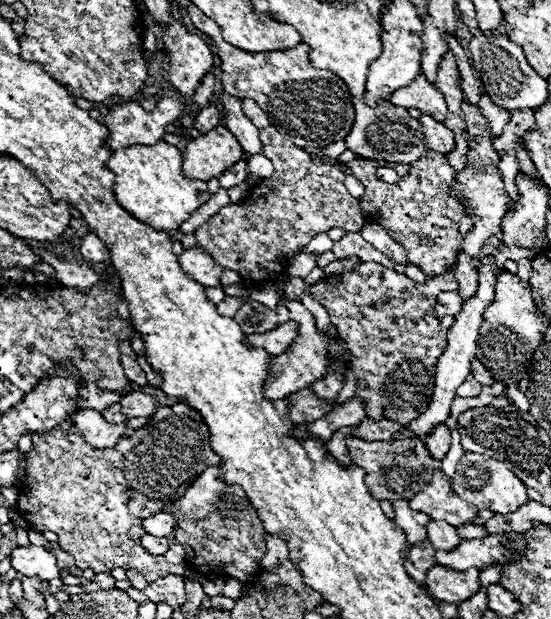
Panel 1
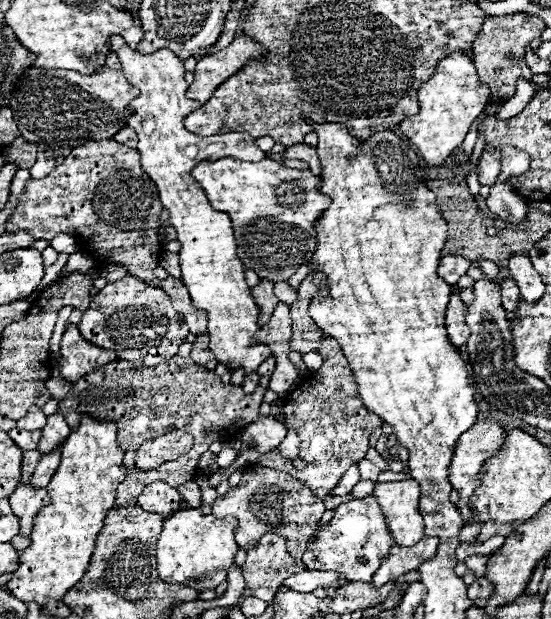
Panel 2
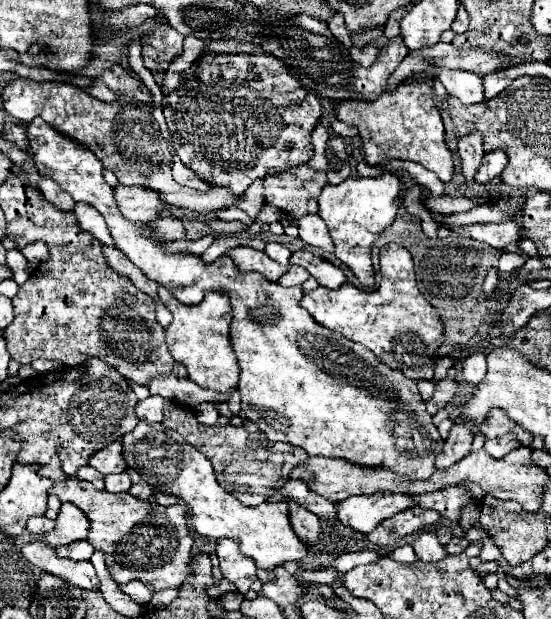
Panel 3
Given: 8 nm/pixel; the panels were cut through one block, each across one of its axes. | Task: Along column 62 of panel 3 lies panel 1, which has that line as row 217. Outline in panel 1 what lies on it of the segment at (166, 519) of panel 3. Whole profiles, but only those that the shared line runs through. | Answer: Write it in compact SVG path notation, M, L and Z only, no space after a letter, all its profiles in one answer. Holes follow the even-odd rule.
M462 98L462 118L468 124L468 134L474 140L474 144L470 144L470 156L468 156L466 168L456 174L456 182L452 184L452 190L456 192L456 198L470 210L470 216L474 222L474 228L468 232L468 236L464 238L464 242L460 246L460 250L464 250L468 256L474 258L480 254L486 240L500 232L500 222L502 222L502 216L506 214L506 204L510 202L510 196L504 190L502 172L498 170L498 162L500 162L502 154L496 152L492 146L494 136L490 132L488 122L484 120L480 108L472 106L466 98Z

